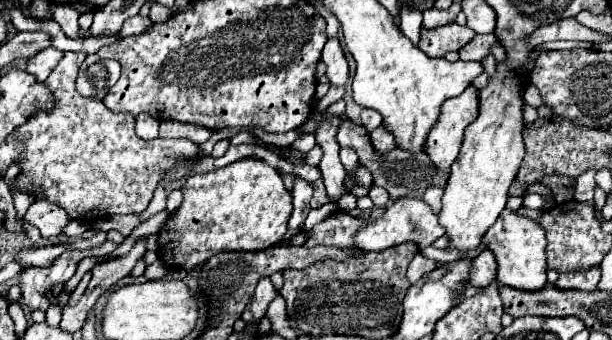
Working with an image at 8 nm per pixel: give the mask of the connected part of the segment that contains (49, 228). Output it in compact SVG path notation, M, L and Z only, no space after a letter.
M34 201L28 207L24 219L28 223L36 225L40 229L42 237L46 237L46 239L58 237L64 231L64 227L72 221L68 211L64 211L60 205L56 205L52 201Z

